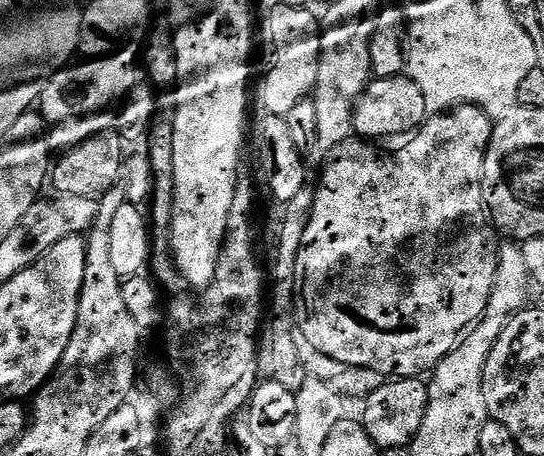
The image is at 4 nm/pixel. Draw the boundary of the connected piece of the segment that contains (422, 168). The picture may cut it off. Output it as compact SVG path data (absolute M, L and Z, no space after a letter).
M457 105L448 112L428 116L414 136L408 140L412 141L396 153L378 153L371 146L374 144L363 139L352 139L341 143L332 156L336 157L332 161L330 158L322 166L323 178L317 181L316 201L313 203L312 215L304 231L299 257L295 260L295 275L298 292L301 294L301 307L303 303L304 317L304 321L302 319L298 322L297 329L305 335L305 339L309 339L309 343L318 353L329 355L329 359L337 359L337 363L363 367L384 377L422 378L442 363L445 355L453 352L464 334L482 318L495 286L500 246L500 242L495 241L497 233L489 220L483 195L483 168L492 128L493 118L485 111L481 111L479 106Z

